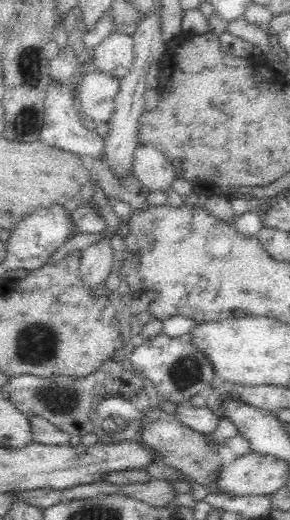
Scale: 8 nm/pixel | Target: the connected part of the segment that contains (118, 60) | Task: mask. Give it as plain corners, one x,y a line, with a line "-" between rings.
113,32
95,49
90,57
91,69
101,70
112,77
123,78
134,59
134,36

